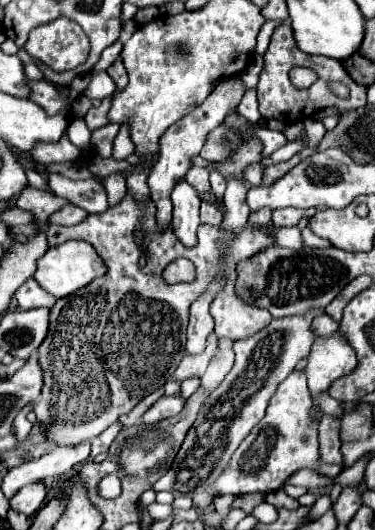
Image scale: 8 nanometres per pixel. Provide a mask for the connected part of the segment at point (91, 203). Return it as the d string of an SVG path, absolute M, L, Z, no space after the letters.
M50 174L48 179L49 187L55 195L85 209L87 213L101 213L109 207L105 187L97 175L85 181L71 181L60 174Z

